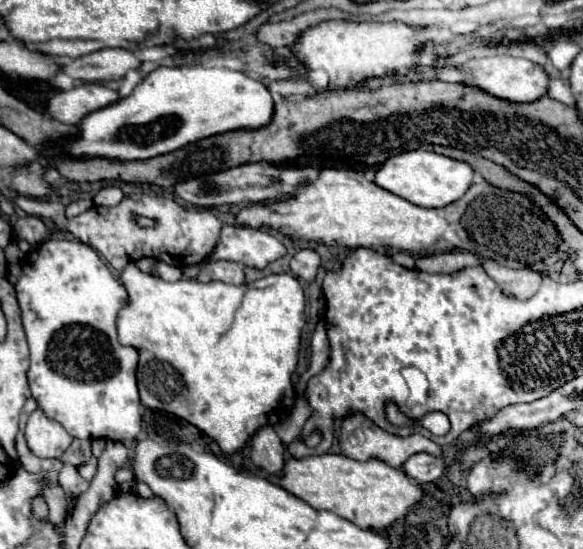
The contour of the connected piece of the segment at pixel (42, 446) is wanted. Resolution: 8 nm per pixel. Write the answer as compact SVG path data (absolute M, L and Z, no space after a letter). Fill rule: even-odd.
M35 409L29 415L25 439L29 449L37 457L53 457L53 459L59 459L73 441L73 437L63 429L63 425L45 417L41 409Z

